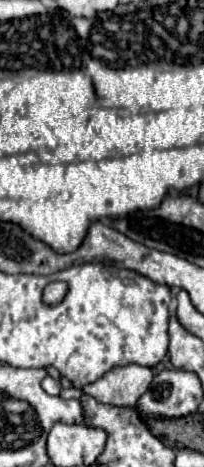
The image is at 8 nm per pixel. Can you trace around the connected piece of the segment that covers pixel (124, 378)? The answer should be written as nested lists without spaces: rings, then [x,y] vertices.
[[[115,366],[109,372],[105,372],[95,384],[83,388],[83,392],[103,404],[135,406],[139,396],[147,390],[147,384],[151,384],[151,380],[153,370],[147,366]]]

